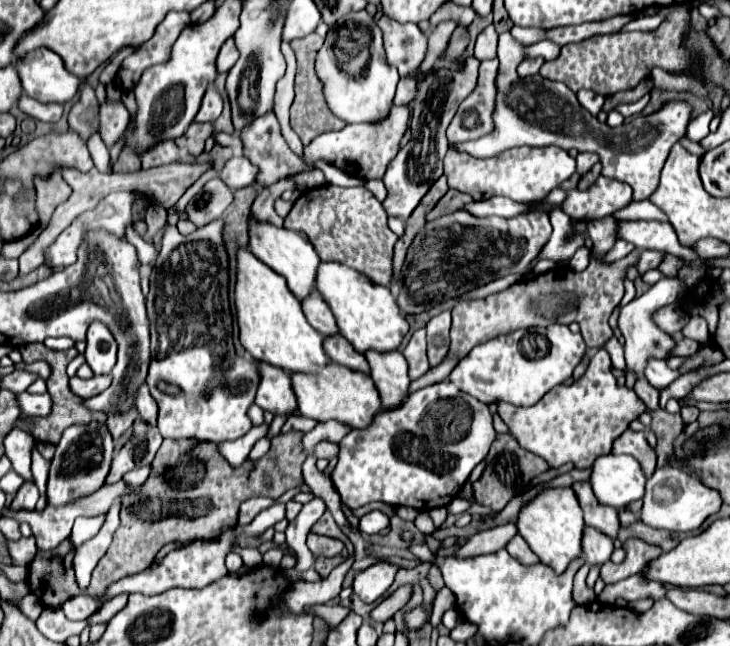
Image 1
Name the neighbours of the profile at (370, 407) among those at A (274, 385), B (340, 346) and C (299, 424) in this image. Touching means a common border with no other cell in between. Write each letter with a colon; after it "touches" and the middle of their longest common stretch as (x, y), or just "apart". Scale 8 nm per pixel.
A: touches (293, 390)
B: touches (349, 367)
C: touches (309, 417)

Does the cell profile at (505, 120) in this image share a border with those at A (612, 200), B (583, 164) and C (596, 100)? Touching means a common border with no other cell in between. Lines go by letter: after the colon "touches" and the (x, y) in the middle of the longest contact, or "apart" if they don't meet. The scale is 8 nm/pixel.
A: touches (622, 181)
B: touches (586, 151)
C: touches (583, 106)

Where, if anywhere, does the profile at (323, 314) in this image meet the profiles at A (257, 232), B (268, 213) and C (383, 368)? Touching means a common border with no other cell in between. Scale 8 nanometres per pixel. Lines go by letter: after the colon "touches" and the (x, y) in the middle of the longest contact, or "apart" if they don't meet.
A: touches (307, 293)
B: apart
C: apart

